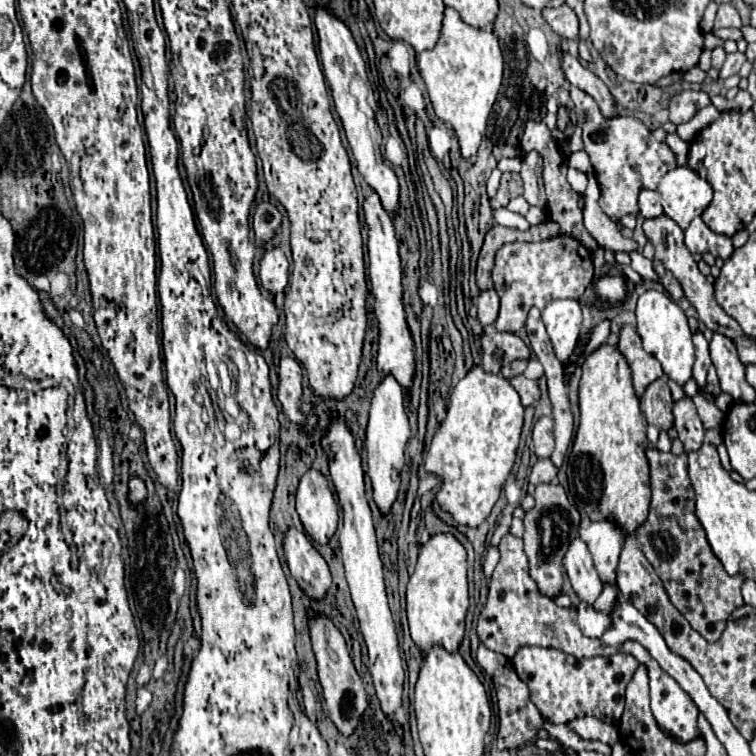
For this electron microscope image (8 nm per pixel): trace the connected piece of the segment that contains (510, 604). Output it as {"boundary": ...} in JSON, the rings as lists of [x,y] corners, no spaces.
{"boundary":[[[508,533],[502,537],[498,549],[500,549],[500,561],[490,579],[488,601],[478,617],[478,637],[488,649],[502,653],[508,659],[512,659],[516,651],[524,645],[554,647],[574,657],[596,657],[596,655],[618,653],[618,647],[608,647],[600,639],[590,639],[582,635],[576,623],[576,611],[558,607],[550,597],[546,597],[538,589],[538,585],[528,573],[530,567],[522,539]]]}

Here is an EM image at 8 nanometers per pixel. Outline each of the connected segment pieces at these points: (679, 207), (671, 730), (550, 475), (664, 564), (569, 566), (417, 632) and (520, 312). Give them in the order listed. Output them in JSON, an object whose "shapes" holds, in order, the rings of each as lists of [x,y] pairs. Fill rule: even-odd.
{"shapes":[[[[676,167],[672,173],[666,173],[660,179],[658,193],[664,213],[682,229],[686,229],[694,217],[702,215],[712,201],[712,187],[690,167]]],[[[626,641],[622,645],[622,651],[634,655],[640,663],[646,665],[648,669],[648,675],[650,675],[650,699],[652,699],[652,713],[654,713],[654,719],[656,723],[660,725],[660,729],[672,737],[676,737],[678,741],[686,743],[690,739],[694,739],[700,731],[698,731],[698,725],[696,725],[696,717],[698,717],[698,709],[694,705],[694,701],[688,697],[688,693],[650,657],[650,653],[642,647],[642,645],[636,645],[636,641]]],[[[538,459],[536,465],[530,471],[530,483],[540,485],[540,483],[550,483],[556,477],[556,465],[550,459]]],[[[648,447],[646,457],[650,463],[652,503],[648,519],[636,531],[636,541],[662,579],[672,605],[706,641],[718,641],[732,609],[744,603],[740,595],[744,575],[728,575],[706,541],[706,533],[694,513],[688,455],[662,453],[656,447]]],[[[574,539],[570,543],[564,555],[564,569],[570,577],[570,583],[576,595],[586,603],[594,603],[596,597],[602,593],[602,583],[600,583],[600,577],[592,563],[592,555],[588,547],[584,545],[584,541]]],[[[432,535],[430,541],[420,547],[418,563],[414,573],[410,575],[406,589],[406,611],[408,611],[412,641],[422,653],[426,653],[426,647],[434,647],[434,645],[444,645],[448,653],[458,651],[464,639],[464,617],[468,611],[468,581],[466,581],[466,551],[454,535]]],[[[560,235],[538,243],[508,243],[496,253],[492,271],[494,289],[500,297],[500,315],[494,323],[498,331],[518,333],[530,307],[544,309],[554,299],[578,299],[592,283],[592,255],[574,237]]]]}

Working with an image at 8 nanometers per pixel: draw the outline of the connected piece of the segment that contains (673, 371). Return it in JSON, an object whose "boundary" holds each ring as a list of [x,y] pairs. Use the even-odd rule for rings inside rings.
{"boundary":[[[648,289],[638,297],[636,305],[636,319],[638,319],[638,333],[642,337],[642,345],[648,353],[652,353],[664,373],[674,379],[676,383],[686,383],[692,377],[692,363],[694,363],[694,345],[692,345],[692,333],[688,327],[688,319],[684,311],[664,293]]]}

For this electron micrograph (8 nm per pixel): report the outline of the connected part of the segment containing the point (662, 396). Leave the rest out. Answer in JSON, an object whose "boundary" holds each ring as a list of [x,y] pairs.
{"boundary":[[[668,377],[656,379],[654,383],[650,383],[646,387],[644,395],[640,397],[640,407],[642,407],[646,421],[656,425],[658,429],[664,429],[664,431],[668,431],[674,421],[674,417],[672,417],[674,401],[672,401],[666,381],[668,381]]]}

